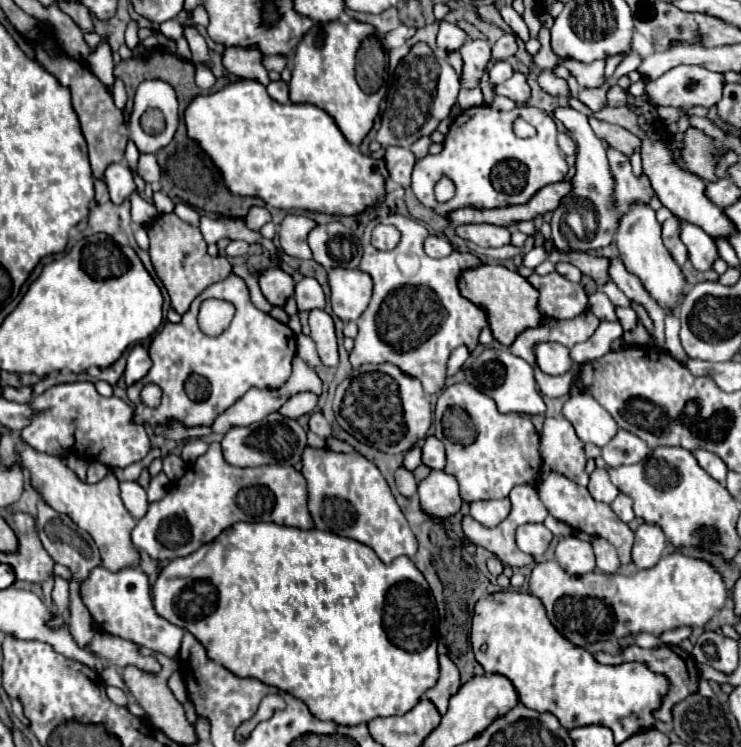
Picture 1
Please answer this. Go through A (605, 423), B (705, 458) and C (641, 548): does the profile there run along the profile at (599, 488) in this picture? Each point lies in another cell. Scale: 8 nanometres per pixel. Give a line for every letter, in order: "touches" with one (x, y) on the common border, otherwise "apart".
A: apart
B: apart
C: apart

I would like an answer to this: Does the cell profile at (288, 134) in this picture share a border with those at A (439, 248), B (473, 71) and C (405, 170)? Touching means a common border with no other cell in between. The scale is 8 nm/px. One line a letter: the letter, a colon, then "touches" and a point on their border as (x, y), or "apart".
A: apart
B: apart
C: touches (386, 167)

